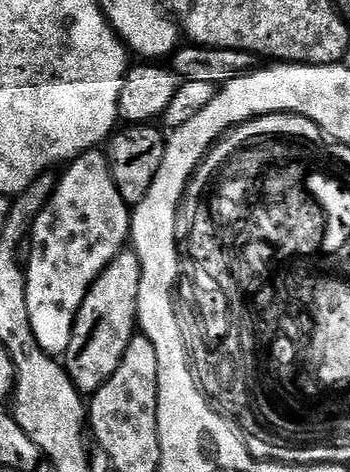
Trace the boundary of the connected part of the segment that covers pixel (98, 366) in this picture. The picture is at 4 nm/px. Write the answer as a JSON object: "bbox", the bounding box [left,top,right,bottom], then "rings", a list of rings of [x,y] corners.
{"bbox":[65,251,141,394],"rings":[[[134,251],[119,252],[101,271],[101,275],[89,287],[77,319],[73,323],[73,339],[65,354],[65,368],[80,394],[95,393],[108,381],[117,369],[125,353],[125,347],[137,335],[139,320],[139,288],[141,287],[141,263]]]}

